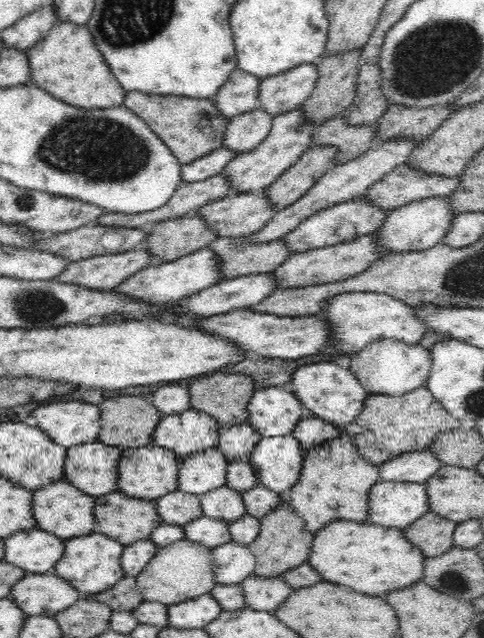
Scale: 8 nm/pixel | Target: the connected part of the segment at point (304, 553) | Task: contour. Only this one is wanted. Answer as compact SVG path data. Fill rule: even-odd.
M285 502L277 504L270 512L260 519L259 535L248 545L255 554L256 566L254 573L260 577L281 577L285 571L307 562L313 543L313 532L307 529L305 520Z

